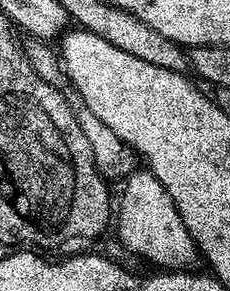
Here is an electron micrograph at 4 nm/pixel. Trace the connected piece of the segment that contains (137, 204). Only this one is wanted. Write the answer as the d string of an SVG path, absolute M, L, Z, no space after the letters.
M136 170L122 181L123 193L117 196L119 240L143 260L156 264L159 270L191 270L201 253L189 234L169 190L149 170Z

